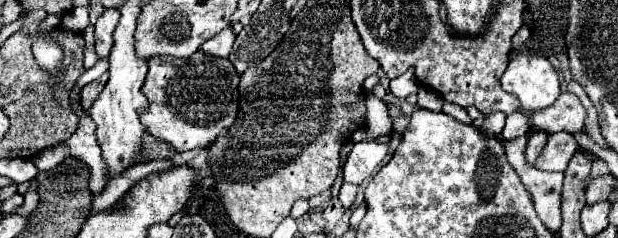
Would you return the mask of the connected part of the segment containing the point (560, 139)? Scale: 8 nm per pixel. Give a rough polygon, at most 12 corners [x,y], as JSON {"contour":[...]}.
{"contour":[[570,132],[550,134],[538,170],[564,172],[578,144]]}

